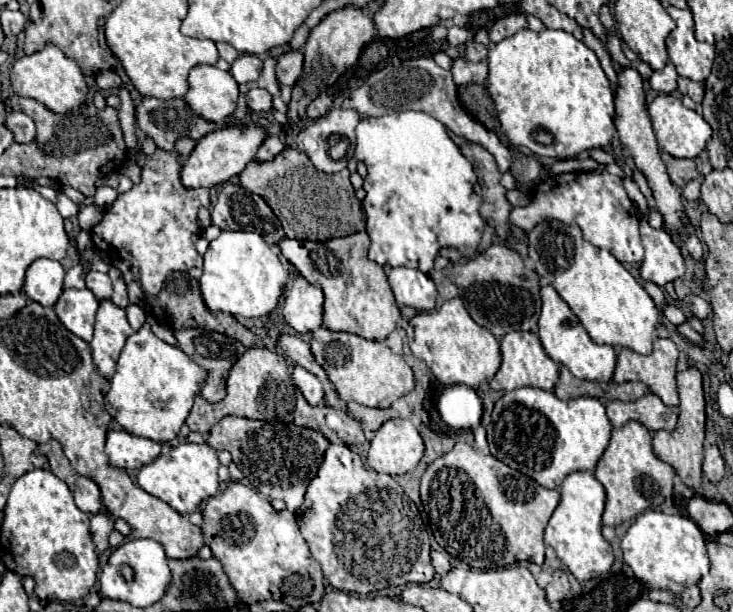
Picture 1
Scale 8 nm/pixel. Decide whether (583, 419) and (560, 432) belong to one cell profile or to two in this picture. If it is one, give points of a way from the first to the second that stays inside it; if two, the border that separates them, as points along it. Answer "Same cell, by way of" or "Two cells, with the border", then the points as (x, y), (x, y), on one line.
Same cell, by way of (572, 427)

